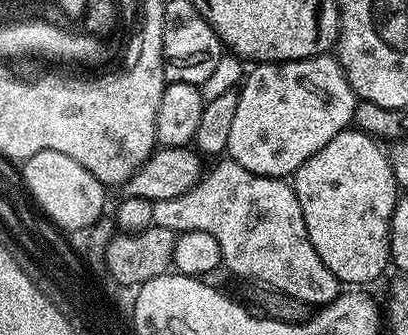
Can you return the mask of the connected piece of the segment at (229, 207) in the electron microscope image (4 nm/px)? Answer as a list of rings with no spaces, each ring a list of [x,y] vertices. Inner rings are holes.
[[[230,158],[220,159],[210,171],[202,175],[199,182],[185,193],[170,200],[153,203],[153,225],[169,228],[171,231],[203,231],[218,241],[222,252],[222,263],[233,273],[257,280],[262,285],[284,292],[285,295],[303,300],[314,307],[333,302],[341,292],[341,283],[323,264],[314,250],[305,226],[301,204],[292,185],[284,179],[265,177],[249,172],[247,168]]]

